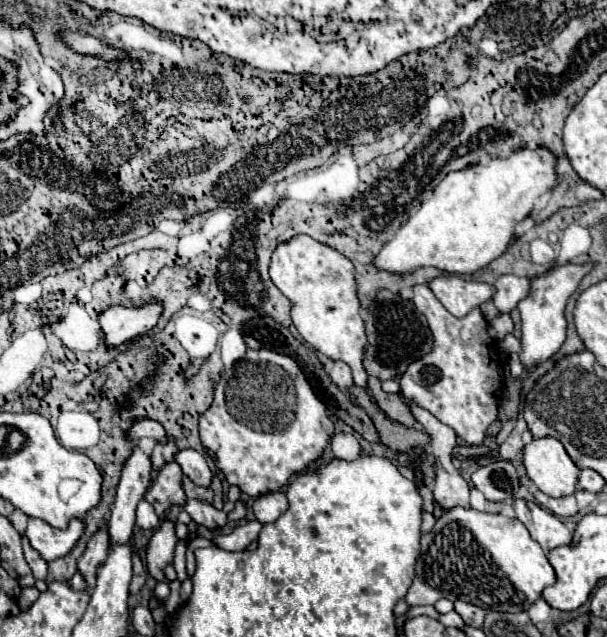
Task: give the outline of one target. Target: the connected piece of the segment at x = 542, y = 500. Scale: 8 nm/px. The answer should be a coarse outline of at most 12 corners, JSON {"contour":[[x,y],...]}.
{"contour":[[541,491],[535,501],[561,517],[577,513],[573,495],[553,499]]}

